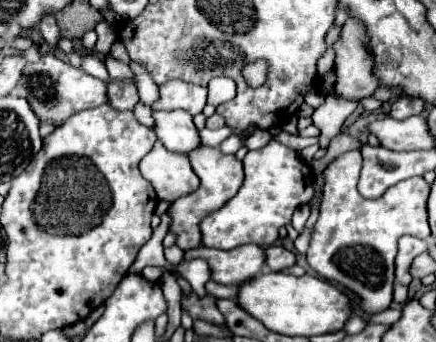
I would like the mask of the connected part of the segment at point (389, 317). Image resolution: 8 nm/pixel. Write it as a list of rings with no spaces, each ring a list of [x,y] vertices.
[[[389,307],[389,309],[385,309],[383,313],[373,315],[373,317],[369,319],[369,323],[387,323],[387,325],[393,325],[395,321],[399,321],[399,317],[401,317],[401,309]]]

